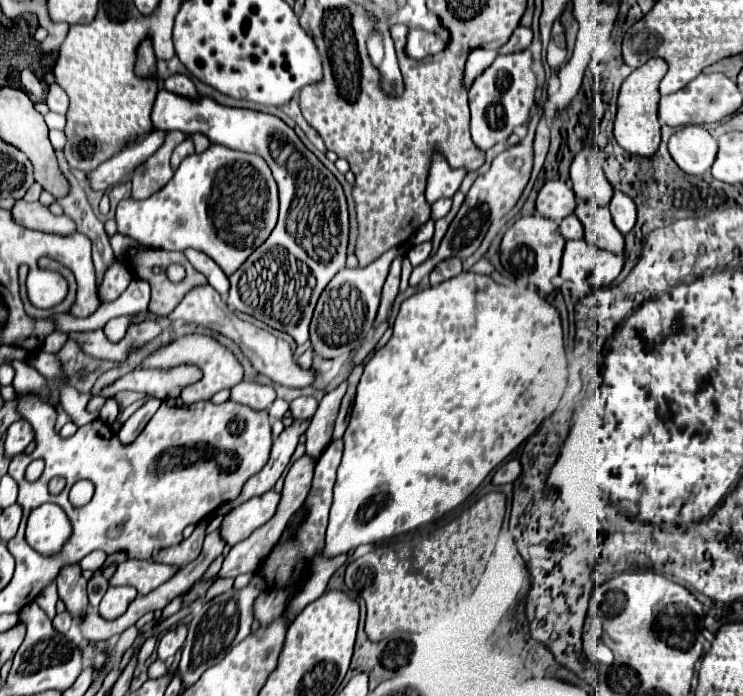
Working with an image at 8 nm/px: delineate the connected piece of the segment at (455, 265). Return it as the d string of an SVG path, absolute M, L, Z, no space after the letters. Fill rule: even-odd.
M451 257L451 259L443 259L435 265L435 269L431 271L429 279L431 279L431 285L439 285L441 281L447 281L455 275L461 273L461 259L457 257Z

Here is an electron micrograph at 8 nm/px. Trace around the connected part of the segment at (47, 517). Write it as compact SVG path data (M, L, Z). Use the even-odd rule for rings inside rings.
M43 503L33 509L27 521L27 543L43 555L55 555L71 535L71 523L65 511L55 503Z

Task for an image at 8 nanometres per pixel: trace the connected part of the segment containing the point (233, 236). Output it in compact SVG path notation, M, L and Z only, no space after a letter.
M211 145L203 153L193 153L185 157L179 169L175 171L173 179L161 191L153 193L149 199L123 199L117 205L115 221L119 233L135 239L139 245L167 251L185 251L191 247L209 255L225 271L225 275L231 275L233 271L237 271L237 267L241 267L241 263L251 255L251 251L269 237L277 223L277 211L277 185L265 161L259 155L239 153L223 145Z

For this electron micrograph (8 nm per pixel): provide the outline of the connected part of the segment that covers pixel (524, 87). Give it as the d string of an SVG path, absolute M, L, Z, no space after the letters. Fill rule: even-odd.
M529 49L509 55L499 55L469 89L469 109L471 109L471 137L479 149L487 151L495 143L505 141L517 125L529 121L529 111L535 103L537 75L531 71L533 55Z

